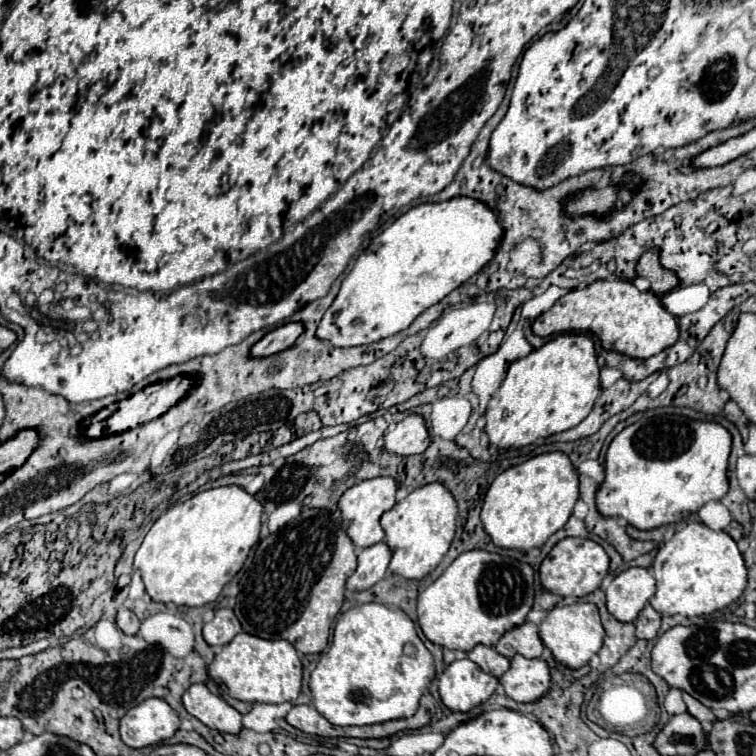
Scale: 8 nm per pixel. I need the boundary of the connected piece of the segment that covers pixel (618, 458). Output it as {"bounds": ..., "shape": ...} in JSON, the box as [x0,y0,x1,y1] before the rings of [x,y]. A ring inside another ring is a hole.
{"bounds":[596,415,732,529],"shape":[[[660,415],[652,419],[636,421],[634,425],[620,431],[606,453],[606,479],[598,487],[596,503],[598,511],[606,517],[624,517],[636,529],[656,529],[662,525],[678,523],[690,513],[696,513],[702,505],[712,499],[722,499],[728,491],[728,457],[732,437],[714,421],[696,421],[680,415]]]}

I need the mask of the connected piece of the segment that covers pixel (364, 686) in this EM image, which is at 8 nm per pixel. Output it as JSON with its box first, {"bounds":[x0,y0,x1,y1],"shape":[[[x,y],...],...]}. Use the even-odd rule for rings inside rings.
{"bounds":[310,603,434,727],"shape":[[[364,603],[340,613],[334,625],[332,643],[310,675],[310,691],[314,697],[312,705],[318,709],[320,715],[324,715],[330,723],[338,727],[374,725],[390,719],[406,719],[414,715],[414,711],[418,709],[418,701],[428,691],[432,679],[434,679],[432,653],[416,635],[416,627],[408,619],[408,615],[400,609],[392,609],[382,603]]]}

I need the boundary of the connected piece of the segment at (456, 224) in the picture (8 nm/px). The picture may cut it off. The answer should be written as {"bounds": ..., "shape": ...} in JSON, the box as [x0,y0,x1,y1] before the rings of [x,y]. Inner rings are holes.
{"bounds":[316,197,502,347],"shape":[[[456,197],[444,203],[422,203],[400,215],[388,229],[376,235],[370,245],[360,253],[352,271],[342,281],[342,287],[334,303],[324,313],[316,335],[334,347],[354,347],[376,343],[404,331],[422,311],[442,301],[448,293],[476,275],[494,255],[502,239],[502,227],[498,215],[482,201],[470,197]],[[354,319],[362,319],[360,325],[352,325]]]}

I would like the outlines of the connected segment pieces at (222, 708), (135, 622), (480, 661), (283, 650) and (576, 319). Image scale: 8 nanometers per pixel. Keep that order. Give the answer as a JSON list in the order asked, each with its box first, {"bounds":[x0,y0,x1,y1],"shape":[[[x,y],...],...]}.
[{"bounds":[182,683,242,735],"shape":[[[204,683],[192,685],[184,693],[182,701],[184,701],[186,711],[192,717],[200,719],[210,729],[216,729],[222,733],[232,733],[232,735],[238,735],[238,731],[242,731],[242,713],[238,713],[234,707],[230,707],[218,695],[210,693]]]},{"bounds":[116,609,140,635],"shape":[[[120,609],[116,615],[116,625],[126,633],[126,635],[136,635],[140,627],[140,619],[130,611],[130,609]]]},{"bounds":[468,645,510,677],"shape":[[[476,645],[472,651],[468,651],[468,659],[494,677],[500,677],[510,667],[510,661],[504,655],[500,655],[494,647],[486,645]]]},{"bounds":[208,633,302,703],"shape":[[[238,633],[224,645],[208,665],[208,675],[226,685],[228,695],[248,703],[284,703],[296,701],[302,681],[302,665],[294,645],[286,639],[260,639],[248,633]]]},{"bounds":[532,279,678,359],"shape":[[[602,279],[586,287],[578,287],[560,297],[552,309],[542,313],[532,329],[540,337],[588,331],[596,335],[606,351],[630,355],[632,359],[648,359],[678,341],[678,321],[660,303],[652,291],[638,291],[634,283],[622,279]]]}]

